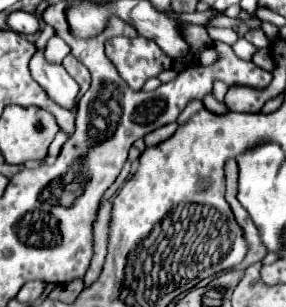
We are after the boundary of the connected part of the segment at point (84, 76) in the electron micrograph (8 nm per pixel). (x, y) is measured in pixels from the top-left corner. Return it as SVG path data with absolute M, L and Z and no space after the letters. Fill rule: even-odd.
M68 54L62 64L68 70L68 74L78 82L78 86L80 86L80 92L78 94L82 98L86 94L86 90L90 88L90 72L88 72L88 68L84 64L80 64L72 54Z

